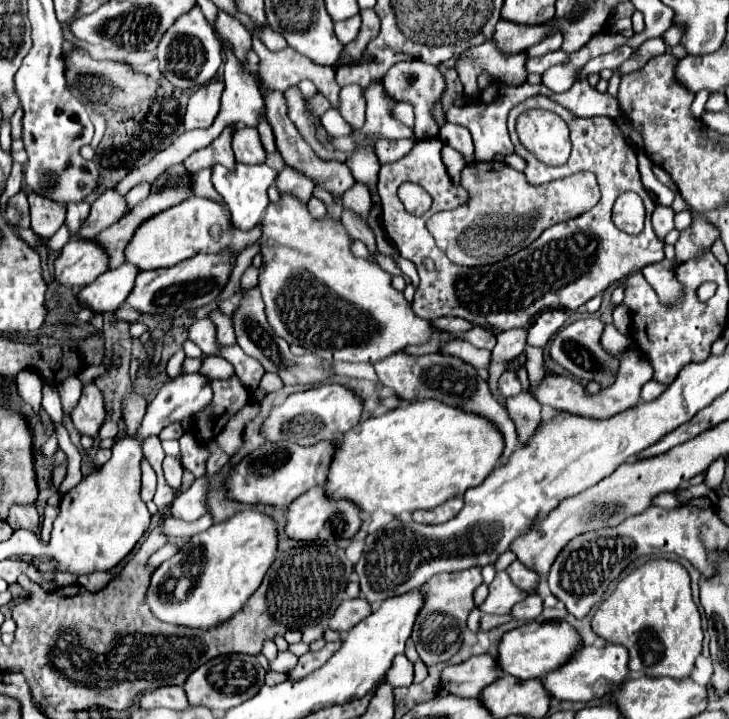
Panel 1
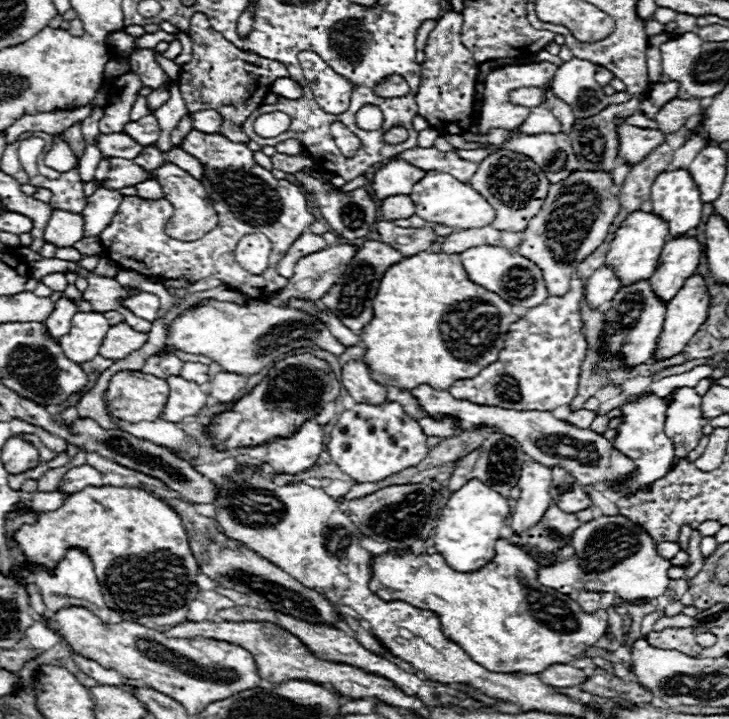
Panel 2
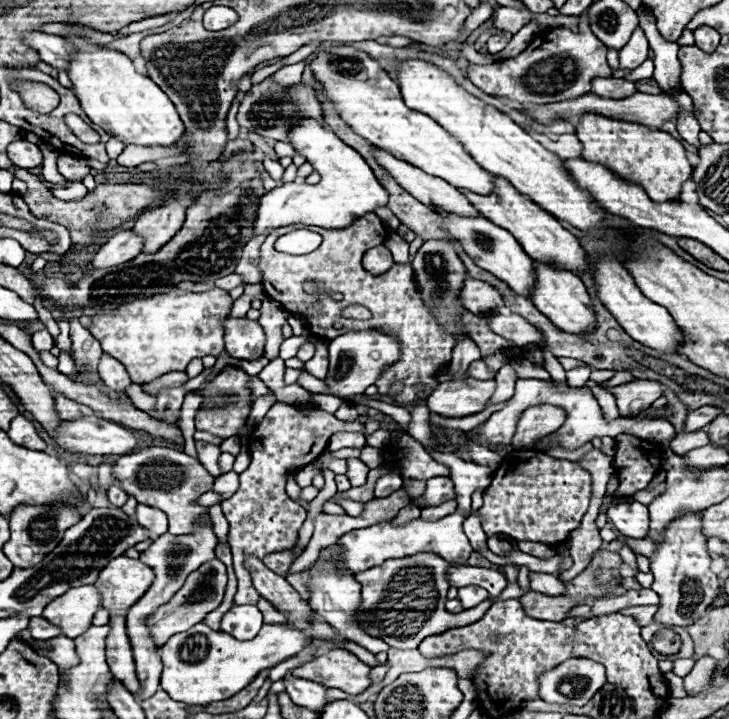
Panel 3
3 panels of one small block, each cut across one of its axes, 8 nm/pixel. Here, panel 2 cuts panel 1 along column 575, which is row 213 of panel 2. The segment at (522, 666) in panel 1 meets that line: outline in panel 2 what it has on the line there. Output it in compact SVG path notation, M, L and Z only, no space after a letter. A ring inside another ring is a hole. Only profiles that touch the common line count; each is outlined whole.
M634 210L620 224L620 230L616 230L616 238L610 242L610 250L606 256L606 266L612 268L616 272L616 276L620 276L624 286L634 284L638 280L648 280L652 276L652 272L656 270L658 258L668 240L670 240L668 224L660 216L656 216L652 212Z

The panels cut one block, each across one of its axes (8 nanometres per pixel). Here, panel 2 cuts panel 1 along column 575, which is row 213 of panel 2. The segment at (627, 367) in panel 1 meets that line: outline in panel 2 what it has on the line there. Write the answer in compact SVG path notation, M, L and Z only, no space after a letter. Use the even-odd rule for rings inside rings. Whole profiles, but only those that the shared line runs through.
M390 196L382 202L380 216L382 220L388 220L388 222L410 218L414 216L414 204L408 196Z

